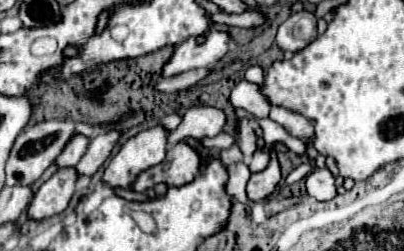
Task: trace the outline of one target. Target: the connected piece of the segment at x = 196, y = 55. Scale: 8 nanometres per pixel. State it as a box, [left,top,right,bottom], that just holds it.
[163,28,231,78]

